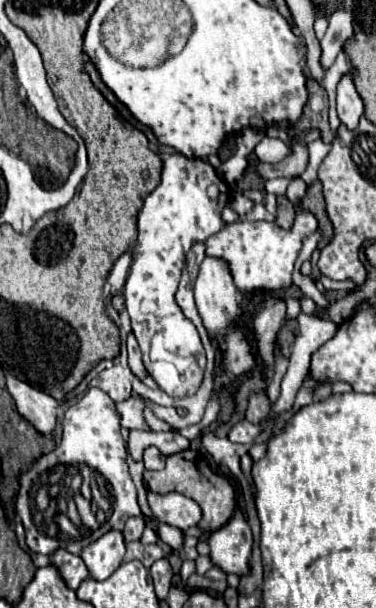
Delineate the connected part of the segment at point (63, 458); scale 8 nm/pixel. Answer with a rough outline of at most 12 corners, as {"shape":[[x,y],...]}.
{"shape":[[101,389],[65,411],[47,465],[83,463],[107,481],[101,533],[141,515],[121,413]]}

